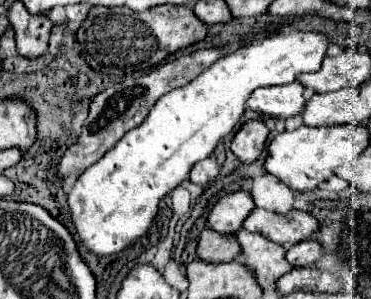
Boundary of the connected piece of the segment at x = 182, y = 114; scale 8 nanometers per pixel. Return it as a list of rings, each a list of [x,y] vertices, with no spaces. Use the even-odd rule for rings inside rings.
[[[290,30],[290,34],[280,32],[276,36],[268,36],[262,42],[254,42],[250,46],[244,46],[242,50],[236,50],[220,58],[218,62],[214,62],[214,66],[206,68],[190,84],[162,96],[138,128],[126,132],[112,150],[108,150],[96,164],[92,164],[90,168],[84,170],[84,174],[80,174],[80,178],[74,182],[74,188],[68,194],[70,220],[86,250],[94,256],[110,256],[124,250],[136,238],[146,234],[154,216],[158,214],[158,202],[188,176],[190,168],[196,162],[208,158],[216,148],[216,144],[228,132],[232,132],[232,128],[238,124],[244,112],[248,96],[260,86],[290,84],[302,72],[316,72],[326,56],[328,46],[330,46],[328,36],[320,32],[300,32],[300,30]]]

